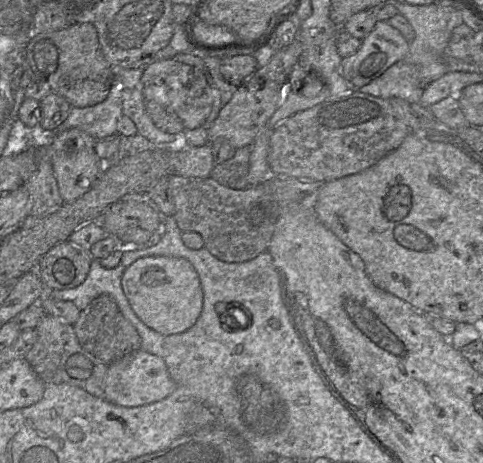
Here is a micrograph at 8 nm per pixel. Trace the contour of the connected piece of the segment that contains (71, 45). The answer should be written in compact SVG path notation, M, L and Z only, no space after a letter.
M91 23L70 24L55 31L32 32L24 61L36 76L46 80L53 93L65 98L72 107L82 108L103 102L115 76L115 69L104 59L97 30Z

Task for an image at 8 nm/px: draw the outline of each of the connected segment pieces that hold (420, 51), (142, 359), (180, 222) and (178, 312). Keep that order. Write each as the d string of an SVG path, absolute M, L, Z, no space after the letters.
M396 2L398 13L403 15L415 32L404 58L388 68L382 75L360 89L363 93L383 99L401 98L419 103L424 89L433 81L447 73L444 56L448 54L448 43L452 31L463 23L461 11L452 4L413 5Z
M139 349L108 365L105 376L106 400L123 407L138 407L160 401L176 389L164 360Z
M172 174L168 177L168 186L170 188L170 191L173 195L174 205L175 205L175 211L173 218L176 221L178 227L182 231L189 231L189 232L196 232L199 233L203 240L204 240L204 247L215 257L217 257L219 260L224 262L245 262L249 261L256 256L258 256L261 253L264 253L267 251L270 240L273 236L273 232L275 229L275 225L281 216L281 214L284 212L284 209L288 207L291 204L298 204L300 203L306 196L318 193L319 189L321 188L322 184L325 182L318 182L318 181L312 181L312 180L303 180L293 177L274 177L270 179L269 181L266 181L262 184L251 186L246 189L242 190L236 190L229 188L227 186L223 186L211 177L207 178L197 178L197 177L183 177L176 174Z
M147 256L125 268L121 285L129 304L141 321L162 335L183 333L198 320L203 308L200 278L185 258Z

